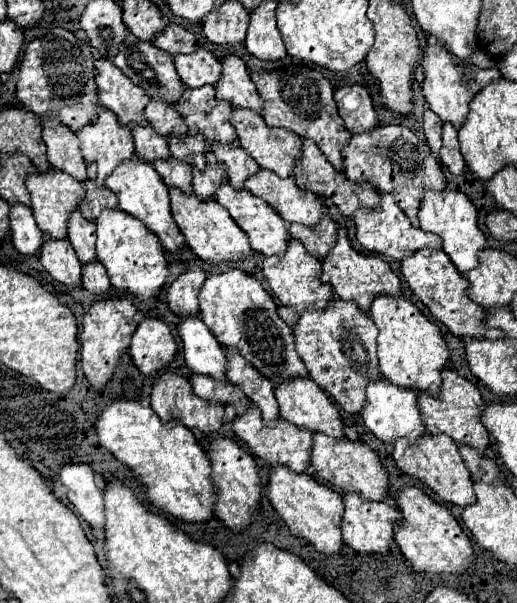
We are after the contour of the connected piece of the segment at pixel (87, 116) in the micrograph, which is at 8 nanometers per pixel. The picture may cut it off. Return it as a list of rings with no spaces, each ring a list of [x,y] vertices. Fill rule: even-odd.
[[[52,28],[46,36],[28,42],[18,66],[18,74],[20,78],[16,96],[20,104],[24,104],[34,114],[56,116],[74,132],[96,120],[98,96],[94,84],[94,54],[92,48],[78,40],[72,32],[64,28]]]

